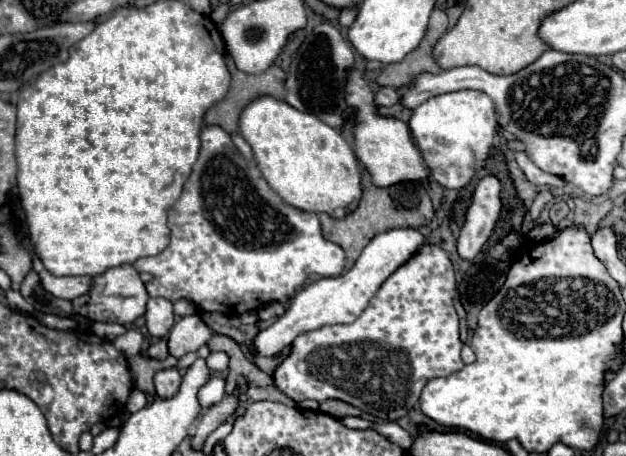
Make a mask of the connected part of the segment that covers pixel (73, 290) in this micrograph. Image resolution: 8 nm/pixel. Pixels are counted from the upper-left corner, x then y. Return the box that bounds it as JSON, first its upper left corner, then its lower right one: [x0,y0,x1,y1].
[35,259,89,299]

